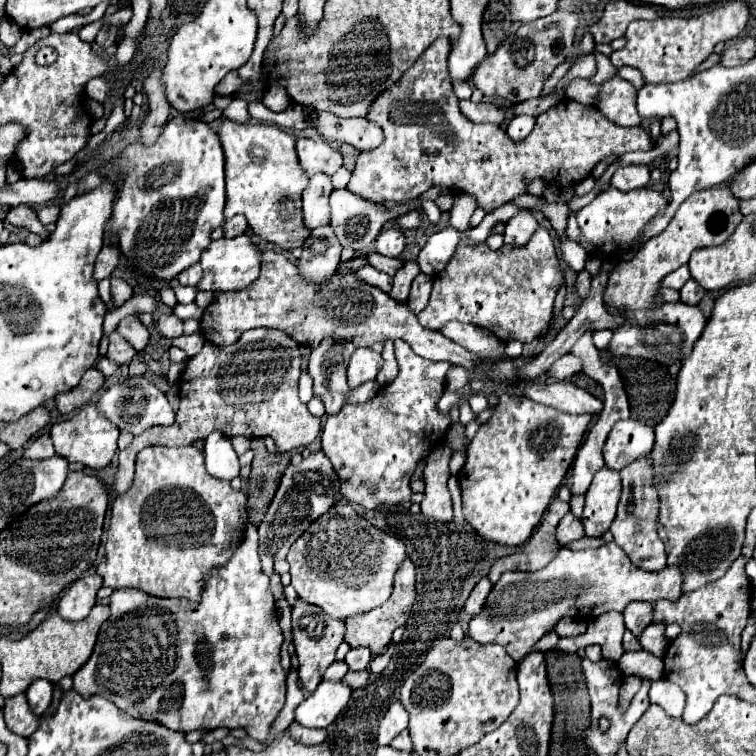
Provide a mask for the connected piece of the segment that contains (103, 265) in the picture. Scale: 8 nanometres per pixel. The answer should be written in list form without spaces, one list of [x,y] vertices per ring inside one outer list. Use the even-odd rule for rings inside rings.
[[[104,246],[100,250],[100,254],[96,258],[96,264],[94,264],[94,278],[96,278],[96,282],[100,282],[102,278],[108,278],[112,274],[112,270],[118,264],[118,258],[120,258],[120,252],[114,246]]]

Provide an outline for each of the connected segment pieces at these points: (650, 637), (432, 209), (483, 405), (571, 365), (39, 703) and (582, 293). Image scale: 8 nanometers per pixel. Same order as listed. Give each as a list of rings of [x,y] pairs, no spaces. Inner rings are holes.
[[[650,624],[638,634],[638,642],[644,650],[652,652],[654,656],[664,656],[668,640],[664,638],[664,624]]]
[[[420,198],[420,208],[422,212],[428,216],[428,220],[432,224],[436,224],[440,220],[440,208],[434,204],[434,200],[426,200],[426,198]]]
[[[472,394],[468,402],[470,402],[470,408],[474,410],[474,414],[480,414],[488,408],[488,398],[484,394]]]
[[[564,354],[550,366],[548,374],[552,380],[566,380],[566,378],[574,376],[576,372],[580,372],[580,368],[582,368],[582,362],[576,356]]]
[[[42,678],[34,680],[30,684],[30,688],[26,690],[26,698],[28,698],[28,704],[30,704],[32,712],[36,716],[40,716],[42,712],[46,712],[46,708],[52,702],[52,682],[42,680]]]
[[[583,270],[577,274],[575,288],[580,298],[587,298],[590,290],[592,276],[588,271]]]

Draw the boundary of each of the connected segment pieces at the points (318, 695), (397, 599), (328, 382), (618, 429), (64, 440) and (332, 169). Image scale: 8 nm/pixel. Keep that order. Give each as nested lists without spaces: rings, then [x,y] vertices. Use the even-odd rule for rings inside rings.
[[[320,682],[318,688],[298,704],[294,722],[306,728],[326,728],[348,704],[352,688],[342,682]]]
[[[404,560],[402,568],[398,568],[398,572],[394,576],[394,592],[390,594],[390,600],[386,600],[386,604],[382,604],[380,608],[374,608],[370,612],[362,612],[358,616],[346,618],[346,636],[344,636],[344,642],[348,642],[352,648],[360,648],[360,646],[370,648],[374,656],[382,654],[382,650],[392,640],[392,632],[408,620],[408,614],[410,614],[410,608],[412,608],[414,596],[416,596],[414,586],[416,586],[414,564],[410,560]]]
[[[326,338],[316,348],[312,348],[308,372],[312,372],[314,386],[322,388],[320,396],[328,416],[338,414],[344,406],[346,396],[346,368],[356,346],[348,340]]]
[[[620,420],[610,430],[604,444],[604,460],[612,470],[622,470],[634,460],[646,456],[654,446],[654,430],[638,420]]]
[[[90,402],[84,408],[80,408],[74,416],[70,416],[68,420],[56,422],[50,428],[50,436],[56,448],[56,454],[66,458],[68,462],[82,462],[88,468],[100,470],[106,464],[110,464],[112,456],[118,450],[118,426],[110,424],[110,420],[106,420],[102,416],[102,412],[98,412],[98,402]]]
[[[298,138],[296,152],[298,152],[298,162],[306,176],[314,176],[316,172],[332,176],[342,166],[342,154],[324,140]]]

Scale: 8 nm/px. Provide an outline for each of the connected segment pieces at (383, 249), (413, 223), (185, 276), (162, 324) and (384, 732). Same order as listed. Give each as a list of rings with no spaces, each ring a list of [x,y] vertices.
[[[394,228],[382,230],[380,236],[376,238],[376,252],[390,256],[390,258],[398,258],[404,252],[404,246],[406,246],[404,234],[400,230],[394,230]]]
[[[412,210],[408,214],[402,214],[402,216],[396,216],[394,220],[390,220],[392,224],[398,224],[400,228],[418,228],[420,226],[420,212],[418,210]]]
[[[194,264],[192,268],[188,268],[186,272],[182,272],[178,276],[178,282],[182,286],[196,286],[200,282],[200,278],[202,278],[202,268],[200,268],[200,264]]]
[[[173,313],[163,315],[156,322],[156,330],[164,337],[174,339],[183,335],[183,322]]]
[[[394,700],[378,726],[378,736],[376,736],[378,746],[388,746],[392,738],[406,728],[408,728],[408,712],[400,700]]]

